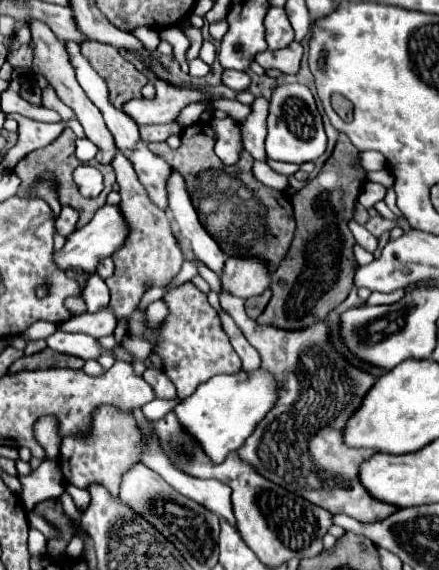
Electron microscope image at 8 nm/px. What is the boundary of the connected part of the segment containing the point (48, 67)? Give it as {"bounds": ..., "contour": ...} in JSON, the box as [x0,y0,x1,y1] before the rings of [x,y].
{"bounds":[27,20,115,164],"contour":[[[27,20],[29,24],[29,30],[31,30],[31,42],[35,44],[35,58],[33,58],[33,72],[37,74],[43,74],[49,84],[55,88],[57,96],[61,102],[65,102],[75,114],[77,114],[77,120],[81,122],[81,126],[85,128],[85,136],[99,148],[97,152],[97,160],[101,164],[109,164],[111,158],[115,156],[115,144],[113,144],[113,136],[111,132],[107,130],[105,122],[103,122],[103,116],[99,114],[99,108],[87,98],[87,94],[83,94],[83,88],[79,86],[79,82],[75,80],[75,70],[73,66],[69,64],[69,58],[67,58],[67,52],[63,50],[63,42],[57,40],[57,36],[53,34],[53,30],[41,22],[41,20]]]}

